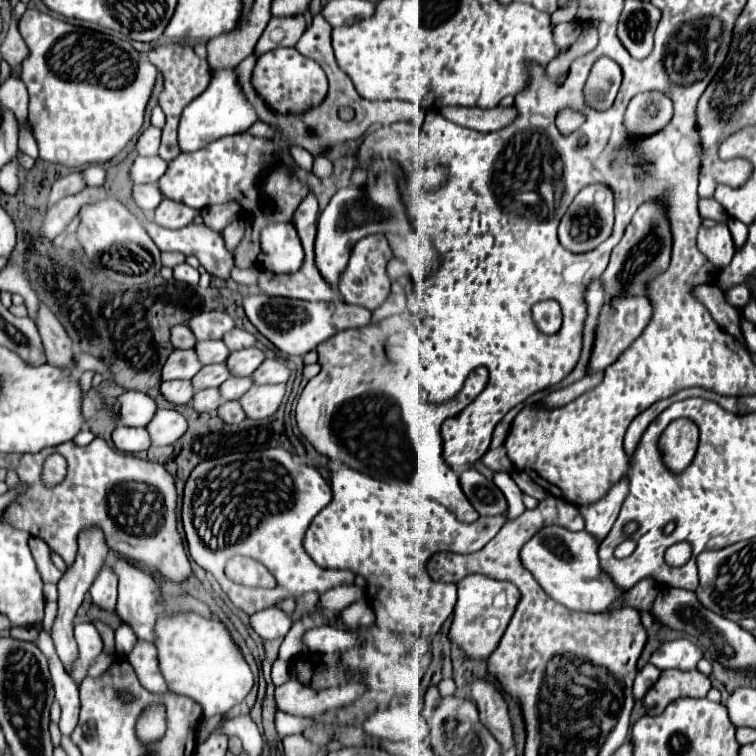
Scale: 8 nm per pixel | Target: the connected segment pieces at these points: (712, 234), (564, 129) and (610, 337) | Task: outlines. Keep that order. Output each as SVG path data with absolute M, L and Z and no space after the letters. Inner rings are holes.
M724 223L714 227L700 227L698 231L698 249L704 253L708 261L712 261L718 269L724 269L734 255L734 241Z
M564 109L564 111L560 111L560 115L558 115L558 129L560 129L560 133L564 133L564 135L576 131L582 123L584 123L584 117L580 117L578 113L574 113L572 109Z
M646 297L606 299L600 309L600 317L596 325L596 339L594 339L592 357L588 363L588 375L592 375L592 371L604 371L608 365L612 365L632 345L632 341L640 337L650 317L652 317L652 305Z

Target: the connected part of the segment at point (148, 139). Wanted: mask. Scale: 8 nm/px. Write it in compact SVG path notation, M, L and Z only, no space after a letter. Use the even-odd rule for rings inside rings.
M150 125L150 127L138 137L138 143L136 143L138 155L158 155L160 135L162 135L162 129Z

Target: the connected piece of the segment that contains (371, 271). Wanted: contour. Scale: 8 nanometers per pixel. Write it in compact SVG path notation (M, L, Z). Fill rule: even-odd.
M382 233L360 239L352 249L350 263L340 279L340 293L342 293L344 301L352 303L352 305L362 305L370 311L378 309L384 303L384 299L390 295L390 279L386 275L386 265L390 261L390 257L392 257L392 251Z

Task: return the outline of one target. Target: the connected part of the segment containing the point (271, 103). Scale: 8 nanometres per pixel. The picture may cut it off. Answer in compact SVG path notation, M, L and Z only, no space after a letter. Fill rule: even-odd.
M278 47L274 51L264 53L254 67L252 87L266 103L268 109L282 115L302 115L310 111L310 107L318 107L324 101L328 90L328 79L320 65L300 55L296 49Z

